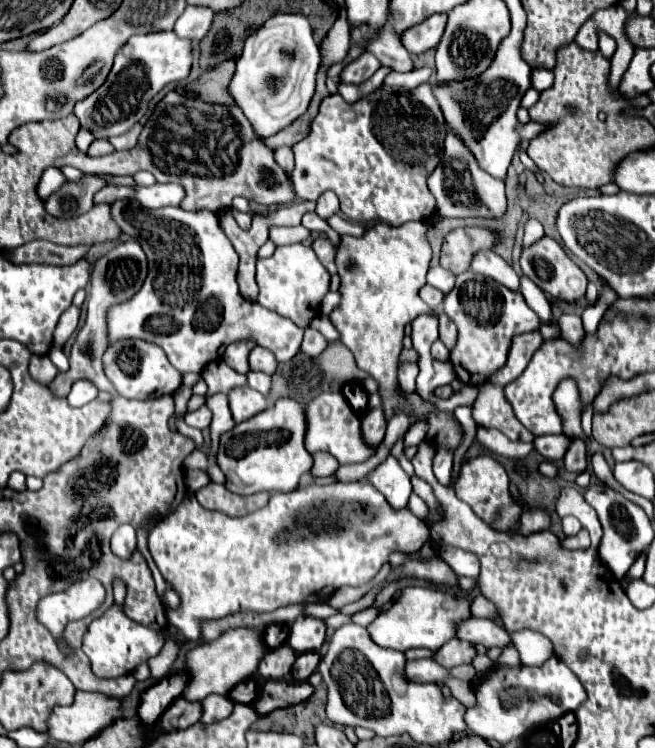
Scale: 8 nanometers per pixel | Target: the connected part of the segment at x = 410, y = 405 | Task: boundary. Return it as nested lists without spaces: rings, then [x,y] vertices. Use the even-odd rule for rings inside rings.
[[[377,222],[361,238],[343,236],[343,242],[337,248],[337,268],[341,276],[341,306],[331,312],[331,322],[341,332],[341,342],[353,352],[357,366],[369,372],[379,382],[379,392],[383,396],[383,410],[387,418],[391,418],[397,412],[397,408],[401,408],[410,420],[426,421],[427,414],[435,410],[434,404],[421,400],[419,394],[405,394],[404,398],[399,393],[397,381],[397,358],[403,348],[403,328],[415,316],[431,312],[431,308],[419,298],[419,288],[425,286],[425,276],[431,262],[431,246],[427,240],[429,226],[429,222],[407,222],[403,226],[389,226]]]

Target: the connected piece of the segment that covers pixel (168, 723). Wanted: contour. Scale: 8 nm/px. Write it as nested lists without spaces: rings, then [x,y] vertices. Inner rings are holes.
[[[177,696],[171,706],[161,714],[159,726],[163,732],[171,732],[177,728],[193,726],[201,720],[201,702],[185,702],[185,698]]]

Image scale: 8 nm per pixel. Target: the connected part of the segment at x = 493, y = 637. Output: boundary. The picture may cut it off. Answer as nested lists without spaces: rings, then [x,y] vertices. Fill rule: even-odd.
[[[469,618],[457,626],[457,638],[469,640],[473,644],[483,644],[485,648],[507,648],[513,644],[511,634],[487,618]]]

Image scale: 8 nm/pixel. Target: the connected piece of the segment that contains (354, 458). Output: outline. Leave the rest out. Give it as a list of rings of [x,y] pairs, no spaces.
[[[325,392],[307,404],[307,438],[305,446],[311,454],[329,452],[339,464],[365,462],[377,452],[377,446],[365,446],[365,438],[361,438],[361,418],[359,414],[341,398],[341,392]]]

